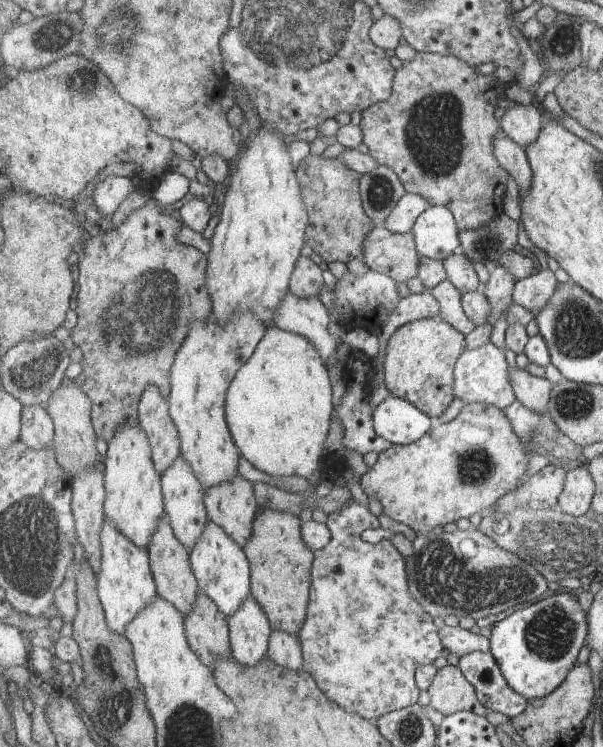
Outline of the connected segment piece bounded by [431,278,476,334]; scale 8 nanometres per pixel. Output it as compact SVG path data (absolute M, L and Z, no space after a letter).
M445 279L431 290L441 304L442 319L454 326L459 332L469 334L475 330L476 324L467 316L463 308L463 293L451 280Z

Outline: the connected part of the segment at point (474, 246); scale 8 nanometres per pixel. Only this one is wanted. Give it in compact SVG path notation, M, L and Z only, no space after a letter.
M503 213L499 218L493 218L483 228L460 232L460 245L463 254L472 261L486 264L491 270L494 268L493 263L498 263L499 258L505 256L505 252L516 246L517 232L519 232L517 220Z

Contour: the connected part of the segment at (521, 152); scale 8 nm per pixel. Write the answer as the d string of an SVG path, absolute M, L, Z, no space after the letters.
M502 130L494 141L494 153L499 164L516 181L520 192L525 192L533 184L533 169L524 147L509 138Z

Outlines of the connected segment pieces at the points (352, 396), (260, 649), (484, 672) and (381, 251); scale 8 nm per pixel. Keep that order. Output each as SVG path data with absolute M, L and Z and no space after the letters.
M369 356L349 358L349 360L347 360L345 378L343 378L343 380L341 378L341 382L345 386L345 394L334 410L334 415L339 418L341 426L343 426L341 444L343 444L345 450L357 452L360 455L369 452L380 454L385 452L385 450L389 450L392 446L392 442L381 438L376 433L373 420L371 420L373 408L369 406L369 400L371 400L371 398L369 398L369 392L372 392L374 386L375 364L373 364L373 362L367 362L367 360L369 360Z
M251 594L230 618L232 656L243 666L255 666L268 654L272 628L263 606Z
M490 650L465 654L459 658L459 666L465 678L475 686L483 706L488 709L514 719L521 716L530 705L528 698L520 695L507 682L502 667Z
M383 223L376 224L365 238L361 260L369 268L387 273L397 283L419 276L421 256L412 231L395 233Z

